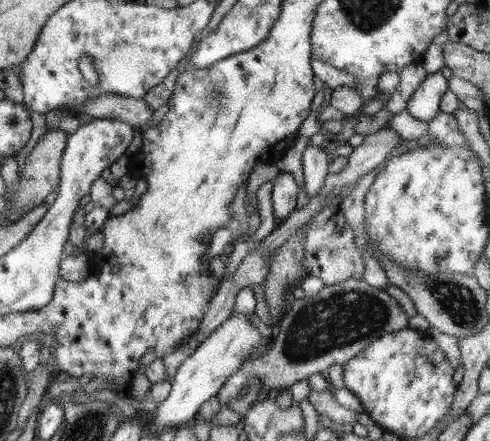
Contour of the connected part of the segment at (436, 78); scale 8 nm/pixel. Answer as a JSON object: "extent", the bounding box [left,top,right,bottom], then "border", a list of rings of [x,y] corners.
{"extent":[406,71,448,122],"border":[[[441,71],[428,73],[423,83],[414,89],[406,105],[406,112],[419,121],[431,122],[440,112],[441,97],[448,91],[448,80]]]}

